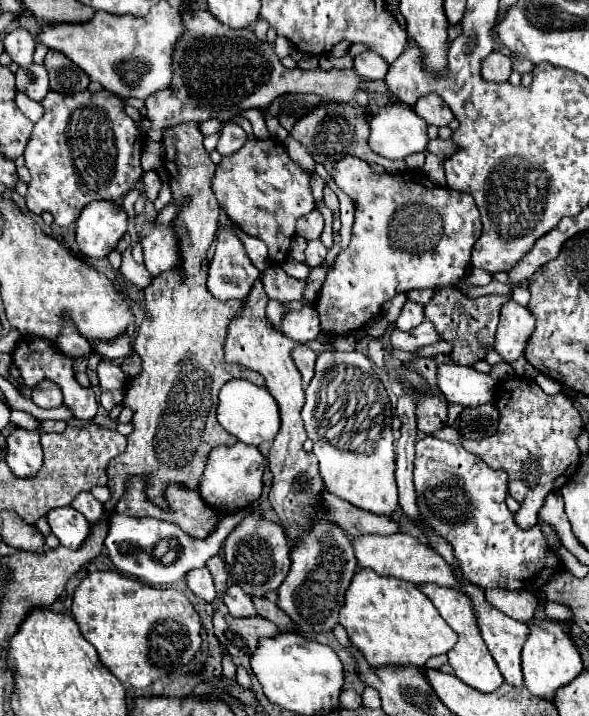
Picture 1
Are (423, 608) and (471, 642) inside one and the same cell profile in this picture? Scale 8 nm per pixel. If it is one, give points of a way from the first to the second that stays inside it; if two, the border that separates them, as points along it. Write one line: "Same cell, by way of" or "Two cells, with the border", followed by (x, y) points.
Two cells, with the border (418, 585), (423, 594), (433, 602), (433, 606), (437, 608), (441, 618), (457, 633), (457, 643), (446, 654)

